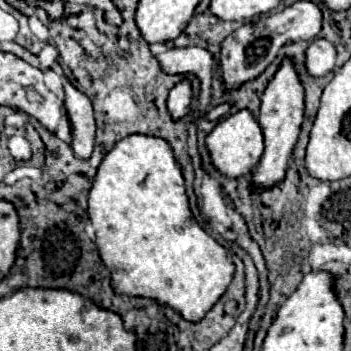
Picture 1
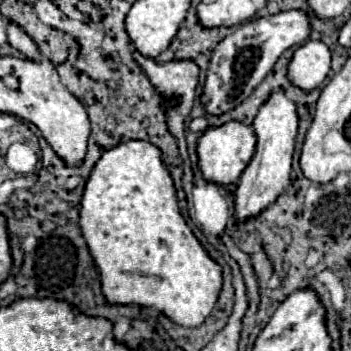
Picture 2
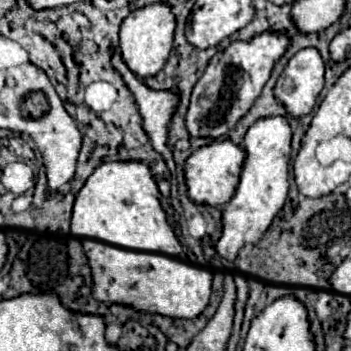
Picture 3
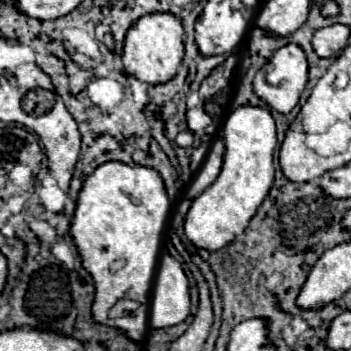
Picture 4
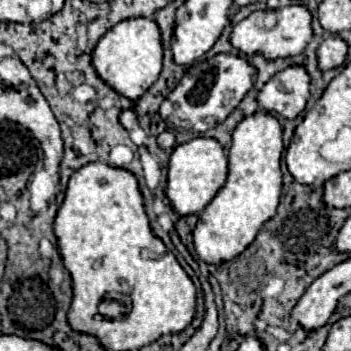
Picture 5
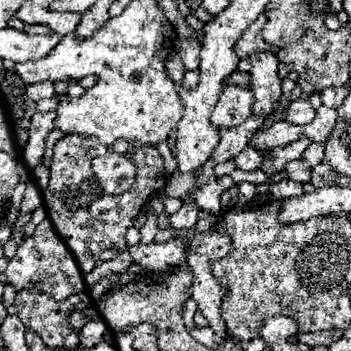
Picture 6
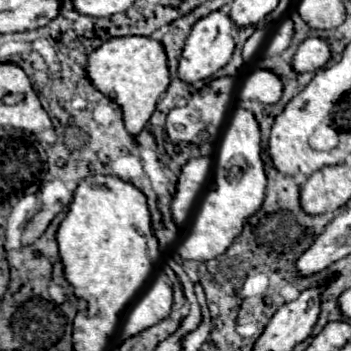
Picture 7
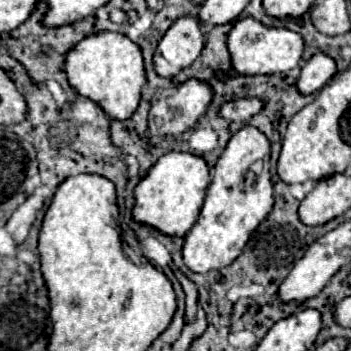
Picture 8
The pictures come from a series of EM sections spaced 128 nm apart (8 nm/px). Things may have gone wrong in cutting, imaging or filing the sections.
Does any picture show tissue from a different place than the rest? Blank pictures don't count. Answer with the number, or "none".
6

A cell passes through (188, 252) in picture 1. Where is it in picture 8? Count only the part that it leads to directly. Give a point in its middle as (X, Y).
(105, 311)

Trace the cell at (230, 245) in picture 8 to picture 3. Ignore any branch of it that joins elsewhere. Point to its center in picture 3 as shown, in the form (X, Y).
(265, 179)

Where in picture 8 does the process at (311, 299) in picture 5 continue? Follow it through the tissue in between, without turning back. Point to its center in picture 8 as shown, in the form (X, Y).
(293, 336)

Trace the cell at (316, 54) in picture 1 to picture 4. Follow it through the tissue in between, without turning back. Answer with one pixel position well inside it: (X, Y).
(281, 83)

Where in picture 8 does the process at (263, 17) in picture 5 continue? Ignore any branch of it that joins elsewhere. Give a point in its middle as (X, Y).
(255, 49)

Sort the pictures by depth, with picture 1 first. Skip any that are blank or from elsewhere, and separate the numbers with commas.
1, 2, 3, 4, 5, 7, 8

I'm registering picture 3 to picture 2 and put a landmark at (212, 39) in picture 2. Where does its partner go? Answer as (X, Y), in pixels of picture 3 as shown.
(211, 46)

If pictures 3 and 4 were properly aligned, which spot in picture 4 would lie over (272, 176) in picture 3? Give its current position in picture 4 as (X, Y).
(261, 160)

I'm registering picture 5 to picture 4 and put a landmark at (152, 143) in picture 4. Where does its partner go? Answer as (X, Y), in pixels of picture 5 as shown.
(139, 138)

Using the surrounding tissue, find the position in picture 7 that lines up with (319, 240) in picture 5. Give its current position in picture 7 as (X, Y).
(313, 236)

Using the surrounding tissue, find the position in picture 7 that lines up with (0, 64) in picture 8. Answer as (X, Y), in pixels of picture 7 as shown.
(6, 68)

